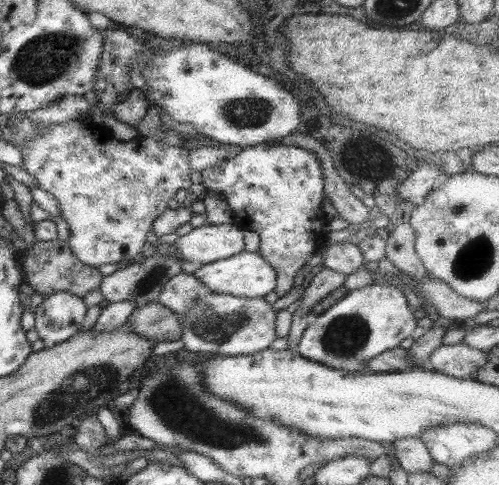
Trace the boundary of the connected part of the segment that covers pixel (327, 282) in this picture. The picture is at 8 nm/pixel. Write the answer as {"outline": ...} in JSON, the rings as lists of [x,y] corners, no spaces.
{"outline":[[[322,268],[314,277],[308,279],[308,284],[303,287],[302,296],[298,299],[301,301],[301,308],[309,311],[312,304],[342,286],[346,276],[346,274]]]}

